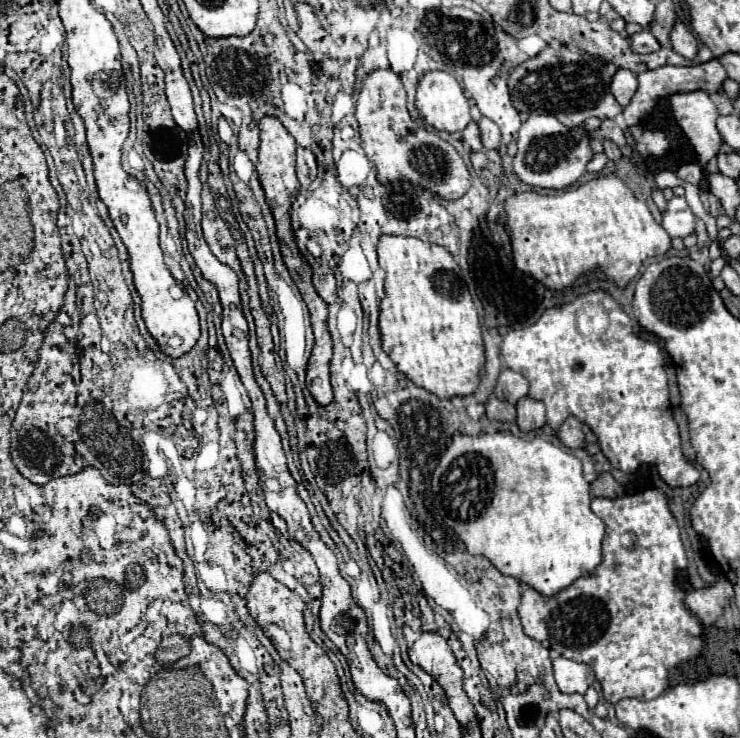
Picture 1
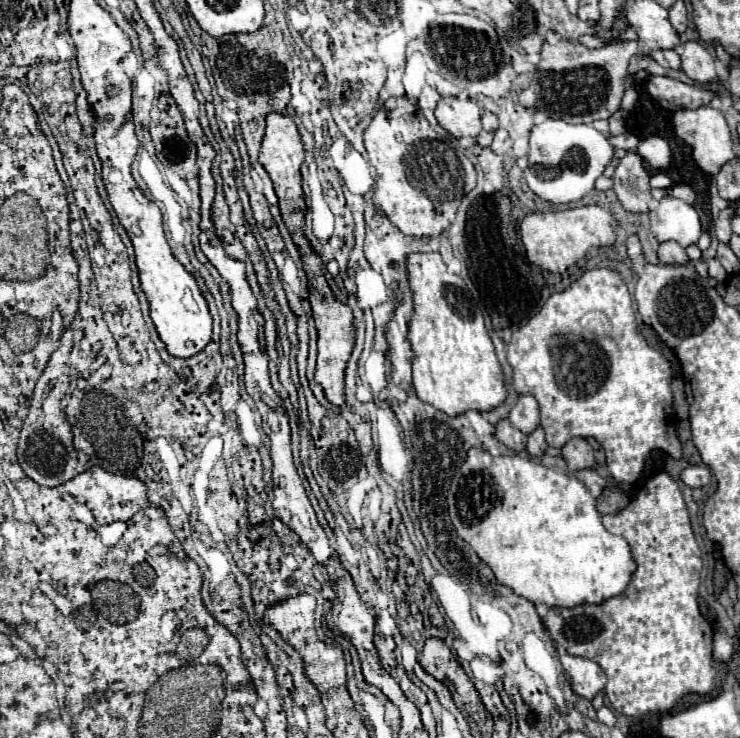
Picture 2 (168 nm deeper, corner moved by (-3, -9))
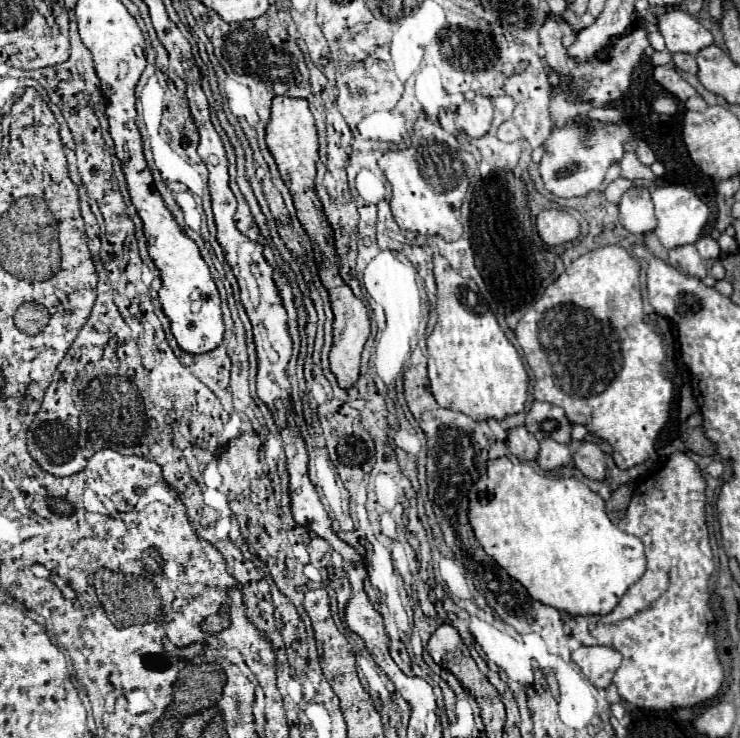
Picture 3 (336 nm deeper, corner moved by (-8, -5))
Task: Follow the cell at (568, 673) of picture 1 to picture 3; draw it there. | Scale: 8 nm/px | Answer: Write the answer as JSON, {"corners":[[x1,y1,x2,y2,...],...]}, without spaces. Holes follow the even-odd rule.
{"corners":[[579,646,571,658,595,688,607,688,621,664,621,654,607,646]]}

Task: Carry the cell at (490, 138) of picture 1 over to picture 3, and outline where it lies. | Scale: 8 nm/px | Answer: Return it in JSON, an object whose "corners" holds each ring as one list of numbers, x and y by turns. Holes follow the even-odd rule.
{"corners":[[509,120,509,122,503,122,503,124,499,126,497,138,499,138,501,142,515,142,515,140,521,138,521,132,519,132,519,128]]}

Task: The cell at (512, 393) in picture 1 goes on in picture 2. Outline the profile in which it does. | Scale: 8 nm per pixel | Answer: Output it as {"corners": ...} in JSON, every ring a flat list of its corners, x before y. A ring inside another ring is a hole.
{"corners":[[520,396,510,412,510,424,524,434,534,432,540,426,540,408,534,396]]}

